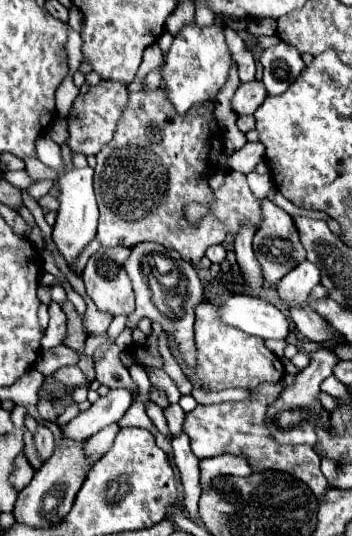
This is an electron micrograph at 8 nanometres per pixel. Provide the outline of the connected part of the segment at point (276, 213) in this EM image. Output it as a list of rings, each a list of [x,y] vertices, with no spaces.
[[[268,198],[262,200],[262,222],[260,228],[254,234],[252,248],[256,248],[256,260],[264,272],[264,278],[270,284],[276,284],[282,276],[286,276],[290,270],[294,270],[302,260],[306,260],[304,246],[298,240],[298,230],[294,226],[294,220],[276,204],[272,204]]]

